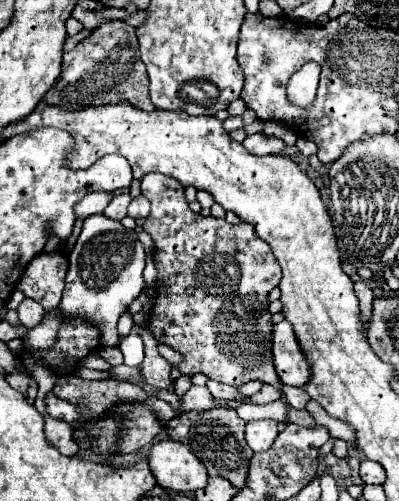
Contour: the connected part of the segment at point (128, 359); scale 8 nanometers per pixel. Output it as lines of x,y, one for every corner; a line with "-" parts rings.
134,326
134,330
118,344
118,348
124,354
124,364
126,366
140,366
144,360
144,344
138,336
140,326

